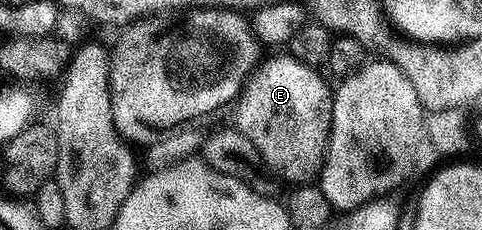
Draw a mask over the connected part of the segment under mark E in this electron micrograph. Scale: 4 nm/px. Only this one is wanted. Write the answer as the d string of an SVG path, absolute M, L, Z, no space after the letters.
M283 55L270 57L265 61L266 58L246 78L233 106L233 124L252 142L252 147L260 151L260 159L275 178L283 177L284 180L290 181L289 183L313 182L326 163L334 102L332 85L321 77L323 74L319 70L313 69L308 63L300 63L300 59L295 57Z

